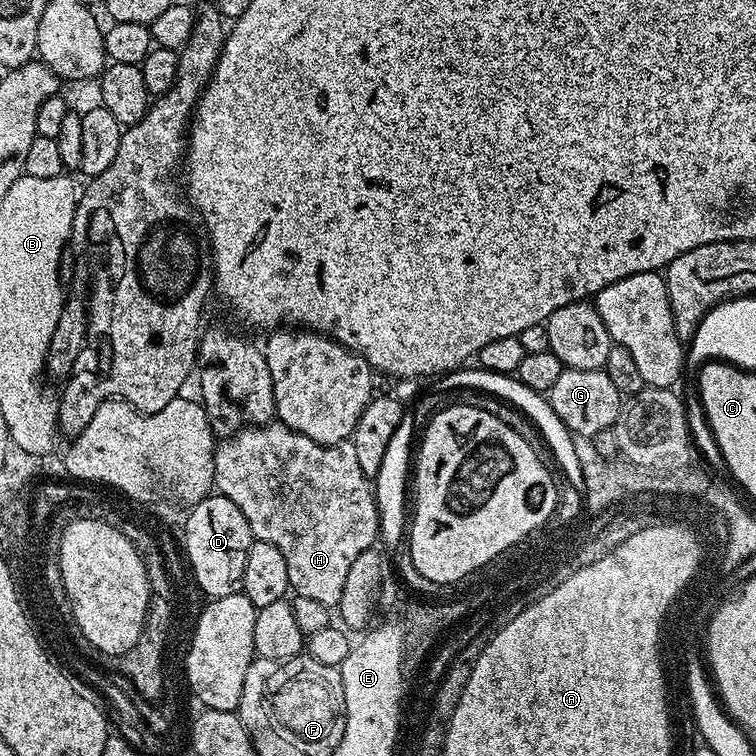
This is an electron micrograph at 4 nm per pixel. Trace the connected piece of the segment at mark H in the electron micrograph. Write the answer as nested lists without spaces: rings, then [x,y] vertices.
[[[279,422],[257,424],[241,428],[217,443],[214,474],[215,491],[242,510],[253,537],[278,546],[282,558],[286,558],[289,589],[297,596],[336,606],[354,558],[376,544],[380,531],[374,484],[362,474],[354,446],[350,442],[319,444]]]

